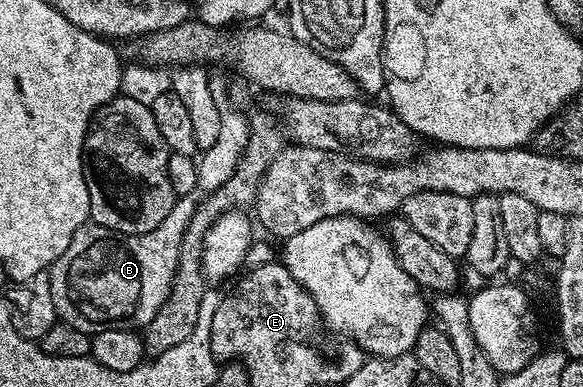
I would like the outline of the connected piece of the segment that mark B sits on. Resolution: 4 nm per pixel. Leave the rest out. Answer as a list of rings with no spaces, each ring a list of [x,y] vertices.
[[[215,73],[209,74],[208,84],[210,85],[210,97],[214,97],[214,105],[218,105],[220,124],[216,130],[214,145],[210,145],[210,149],[202,152],[196,164],[198,173],[196,190],[189,195],[179,196],[176,204],[170,209],[170,213],[166,213],[166,221],[162,221],[162,225],[158,225],[158,229],[145,235],[119,235],[117,231],[95,225],[80,227],[78,233],[74,233],[74,241],[70,241],[70,245],[66,245],[66,253],[62,253],[62,257],[58,257],[58,261],[54,261],[48,271],[52,283],[47,288],[47,294],[50,296],[51,310],[53,312],[56,310],[55,318],[59,322],[68,323],[74,329],[91,336],[103,331],[139,332],[148,327],[150,321],[154,321],[158,309],[162,309],[176,276],[178,253],[186,225],[190,225],[190,217],[196,212],[202,196],[209,195],[214,189],[218,189],[218,185],[222,185],[230,177],[234,177],[234,169],[238,169],[238,161],[242,161],[242,153],[246,149],[248,140],[249,116],[243,115],[236,108],[235,101],[228,96],[227,77],[215,75]]]

